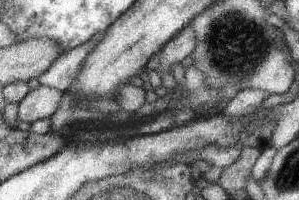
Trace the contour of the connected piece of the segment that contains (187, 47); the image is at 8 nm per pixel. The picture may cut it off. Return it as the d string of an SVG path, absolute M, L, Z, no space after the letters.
M190 24L172 35L172 38L169 38L159 50L160 69L170 72L170 66L179 63L185 56L191 54L195 47L195 40L196 37Z

